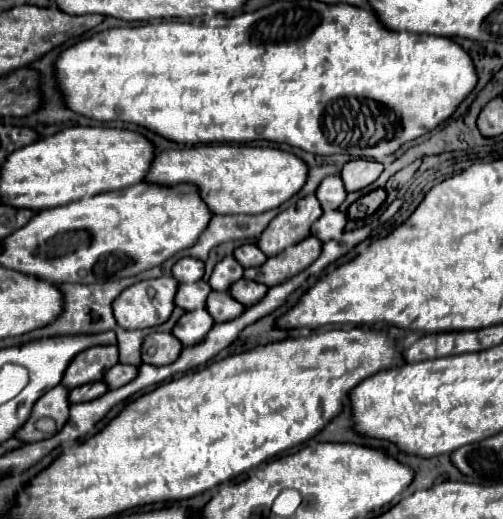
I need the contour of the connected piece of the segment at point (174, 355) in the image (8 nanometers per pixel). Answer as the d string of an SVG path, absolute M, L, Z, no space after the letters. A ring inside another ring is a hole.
M151 334L145 340L143 362L145 364L155 364L155 366L171 364L179 358L181 350L183 350L183 344L173 334ZM149 348L155 348L155 354L149 354L147 352Z

